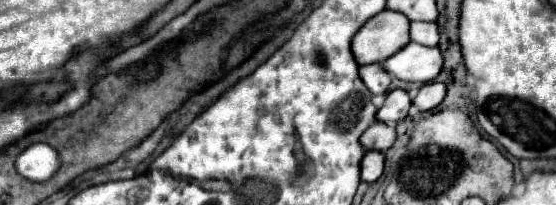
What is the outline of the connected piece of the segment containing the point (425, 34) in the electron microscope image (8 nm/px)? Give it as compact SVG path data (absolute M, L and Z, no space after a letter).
M412 23L410 25L410 41L426 45L426 47L436 47L438 45L438 25L436 23Z

